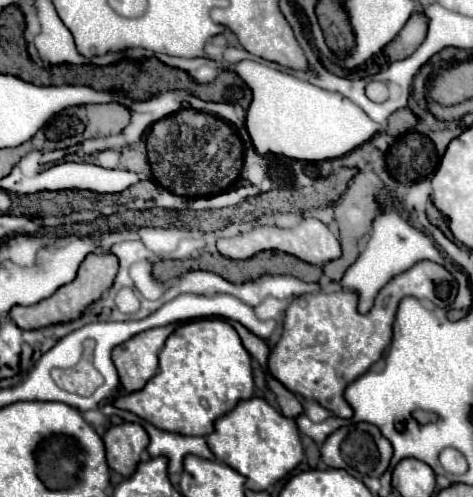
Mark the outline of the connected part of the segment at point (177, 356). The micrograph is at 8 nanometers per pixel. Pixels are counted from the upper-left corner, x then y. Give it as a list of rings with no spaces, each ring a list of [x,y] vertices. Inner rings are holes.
[[[220,318],[210,320],[192,320],[174,330],[166,340],[164,348],[158,354],[160,368],[150,382],[132,394],[120,394],[114,398],[114,406],[120,410],[128,410],[142,420],[154,424],[160,430],[182,434],[182,436],[208,436],[214,430],[214,420],[230,412],[238,402],[252,398],[254,394],[254,380],[252,380],[252,366],[250,354],[240,342],[236,330]]]

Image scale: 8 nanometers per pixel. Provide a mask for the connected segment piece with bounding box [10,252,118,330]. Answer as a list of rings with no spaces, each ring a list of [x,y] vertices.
[[[110,252],[108,254],[90,254],[80,264],[76,280],[72,280],[70,284],[58,288],[50,298],[46,298],[46,300],[42,300],[38,304],[32,304],[32,306],[14,306],[10,310],[10,318],[22,330],[38,330],[42,326],[54,326],[54,324],[62,324],[62,322],[72,322],[72,320],[80,318],[82,312],[92,302],[96,302],[112,286],[116,270],[118,270],[118,258],[114,254],[110,254]]]

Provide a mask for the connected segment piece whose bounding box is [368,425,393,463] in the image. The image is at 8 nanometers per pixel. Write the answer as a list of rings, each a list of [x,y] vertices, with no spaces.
[[[370,425],[368,432],[376,442],[376,446],[380,452],[380,458],[382,458],[382,460],[389,460],[390,463],[393,455],[393,448],[390,442],[381,434],[376,426]]]

